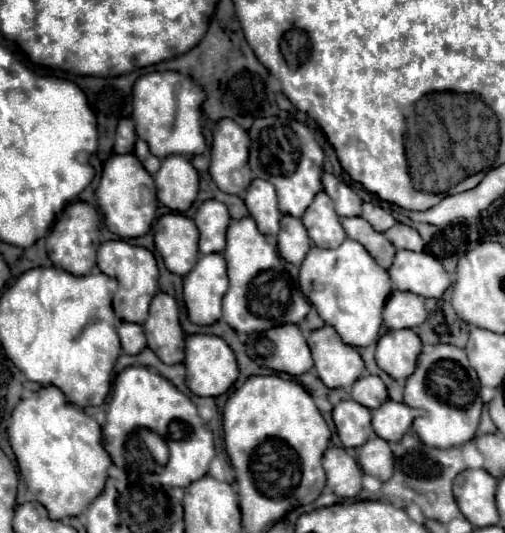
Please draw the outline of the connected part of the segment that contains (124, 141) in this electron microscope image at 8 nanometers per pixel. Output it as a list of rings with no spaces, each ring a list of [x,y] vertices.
[[[121,119],[117,125],[117,137],[115,137],[115,153],[133,153],[135,147],[135,127],[133,119]]]

